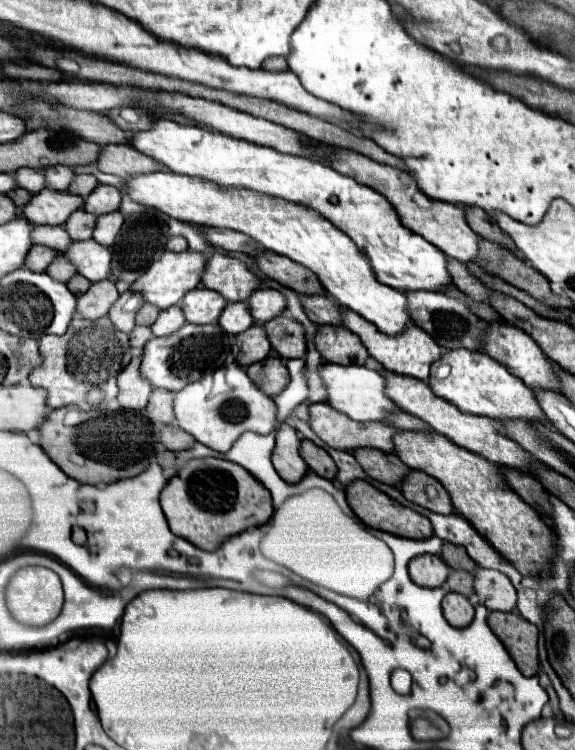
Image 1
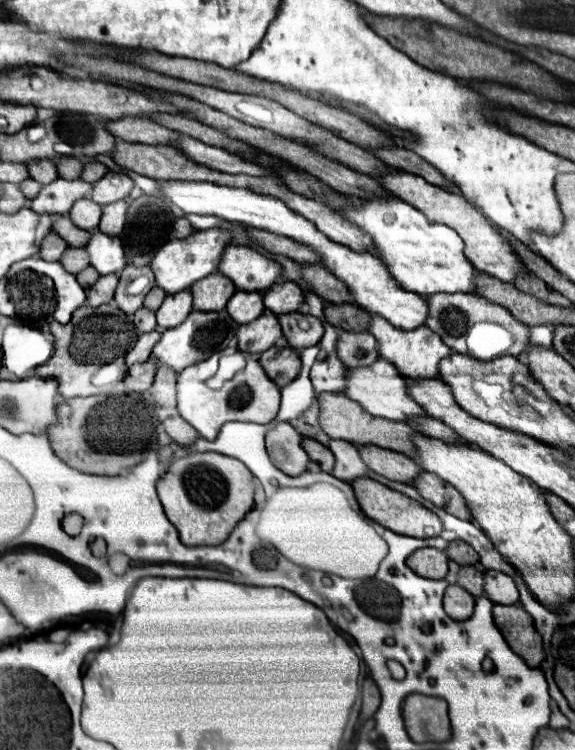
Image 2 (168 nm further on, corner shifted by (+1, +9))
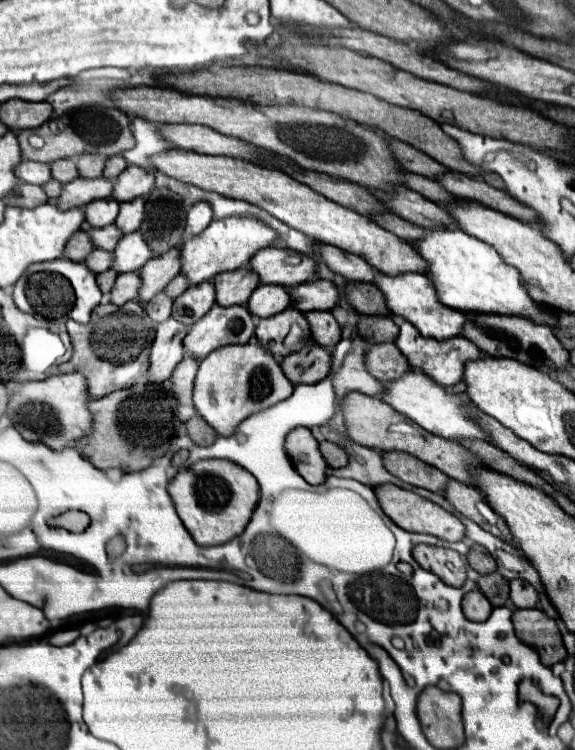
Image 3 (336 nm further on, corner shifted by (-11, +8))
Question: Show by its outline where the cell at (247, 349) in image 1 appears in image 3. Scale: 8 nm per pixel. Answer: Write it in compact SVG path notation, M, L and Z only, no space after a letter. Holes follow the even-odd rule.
M288 306L284 312L280 312L272 318L260 320L256 326L256 338L274 356L284 356L284 354L288 354L288 350L282 346L282 340L286 338L288 330L294 322L298 322L304 330L308 330L308 322L306 322L304 314L300 310L296 310L294 306Z

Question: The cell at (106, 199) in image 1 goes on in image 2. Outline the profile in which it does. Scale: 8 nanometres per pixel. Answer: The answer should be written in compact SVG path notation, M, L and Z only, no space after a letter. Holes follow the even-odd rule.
M108 171L100 181L92 187L92 201L98 205L108 205L120 199L126 199L132 191L134 183L126 173L112 173Z

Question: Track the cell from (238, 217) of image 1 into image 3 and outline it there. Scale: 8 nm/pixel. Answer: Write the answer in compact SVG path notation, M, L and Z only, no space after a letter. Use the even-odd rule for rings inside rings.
M380 274L380 280L376 286L384 292L390 314L414 324L424 336L436 338L436 340L450 340L452 336L462 336L466 314L444 306L436 294L432 280L428 280L426 274L402 274L394 278Z

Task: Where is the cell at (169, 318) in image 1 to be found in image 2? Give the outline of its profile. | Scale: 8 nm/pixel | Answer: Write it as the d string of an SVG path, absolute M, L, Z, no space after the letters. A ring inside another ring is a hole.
M180 291L180 295L166 295L164 303L156 311L156 319L162 329L168 329L180 325L190 311L192 311L192 295L190 291Z

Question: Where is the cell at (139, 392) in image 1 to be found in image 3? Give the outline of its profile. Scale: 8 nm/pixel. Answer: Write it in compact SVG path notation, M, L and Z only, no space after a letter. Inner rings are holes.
M174 318L158 326L150 354L150 370L148 370L152 382L164 382L166 378L170 378L176 364L184 358L182 340L186 334L188 334L188 326Z

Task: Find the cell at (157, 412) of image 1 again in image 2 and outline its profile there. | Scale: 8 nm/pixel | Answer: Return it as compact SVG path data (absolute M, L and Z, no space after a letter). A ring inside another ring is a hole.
M158 367L150 393L160 407L176 405L176 387L174 385L176 385L176 371L168 371L168 367Z

